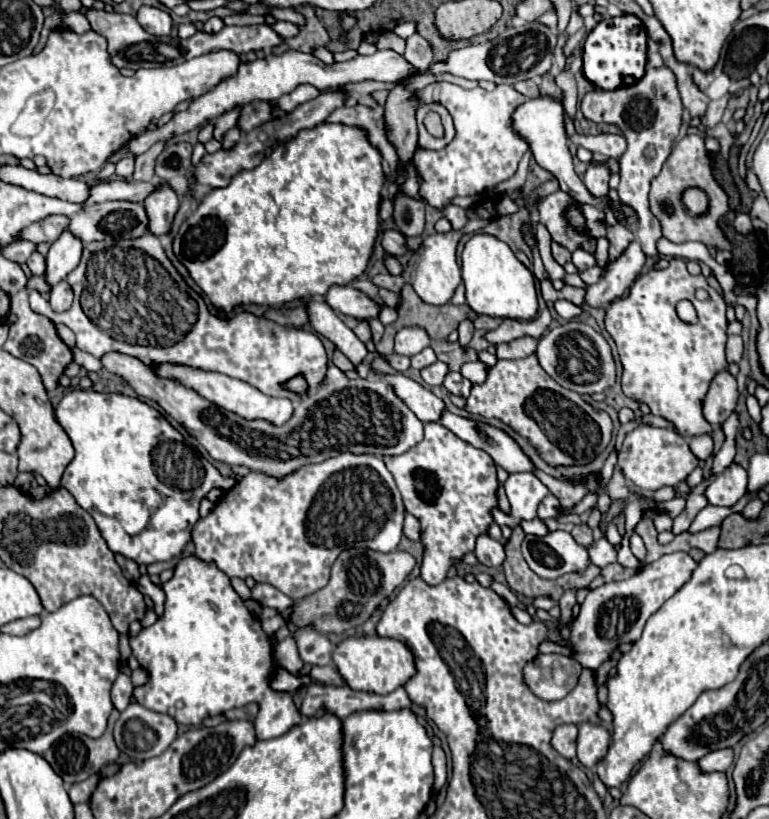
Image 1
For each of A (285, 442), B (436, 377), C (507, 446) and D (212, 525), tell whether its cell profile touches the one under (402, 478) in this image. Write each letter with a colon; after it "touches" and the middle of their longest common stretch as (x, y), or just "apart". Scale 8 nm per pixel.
A: touches (408, 448)
B: apart
C: touches (468, 442)
D: touches (395, 484)

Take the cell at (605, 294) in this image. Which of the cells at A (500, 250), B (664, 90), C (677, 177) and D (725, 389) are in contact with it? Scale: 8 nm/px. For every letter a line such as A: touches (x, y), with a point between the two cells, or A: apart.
A: apart
B: touches (641, 249)
C: apart
D: apart

